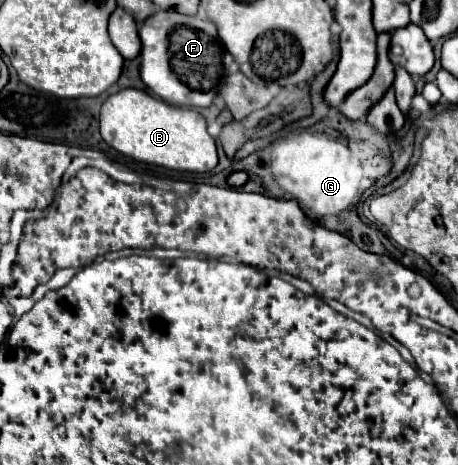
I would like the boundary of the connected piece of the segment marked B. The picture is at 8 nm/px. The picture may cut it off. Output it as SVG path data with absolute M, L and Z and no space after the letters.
M122 89L104 101L100 109L100 135L118 153L148 165L192 173L206 173L218 165L216 143L196 109L168 105L140 89Z

